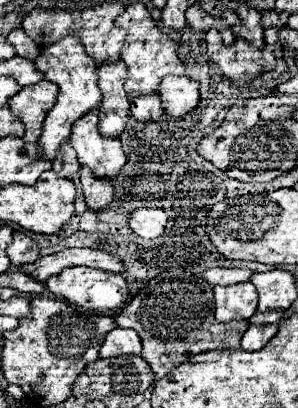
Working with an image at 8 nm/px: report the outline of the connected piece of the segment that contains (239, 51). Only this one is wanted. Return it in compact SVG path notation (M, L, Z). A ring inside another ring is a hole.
M210 29L206 33L206 45L212 63L218 65L234 85L244 85L246 81L254 79L260 67L276 65L274 45L264 45L264 49L252 49L252 45L248 45L248 41L244 41L244 37L240 35L236 35L232 45L224 45L220 33L216 29Z

